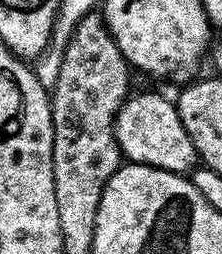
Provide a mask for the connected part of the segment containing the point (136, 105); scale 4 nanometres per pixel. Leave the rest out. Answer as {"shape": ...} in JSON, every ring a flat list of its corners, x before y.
{"shape":[[132,93,130,97,128,97,127,101,124,102,123,107,115,113,115,143,119,146,119,153,122,155,127,162,140,162,141,164,145,164,146,166,156,166,157,168,161,168,162,170,168,170,169,172,173,172,174,174,182,174,186,175,188,171,192,169,196,165,197,155,195,153,195,145,193,144,193,140,189,140,189,132,185,132,185,124,181,124,181,116,179,115,179,107,176,105,174,101,171,102,167,98,162,98,159,94,135,94]]}

